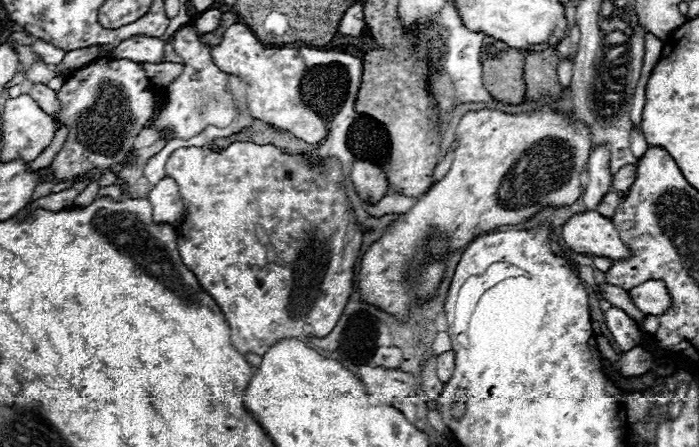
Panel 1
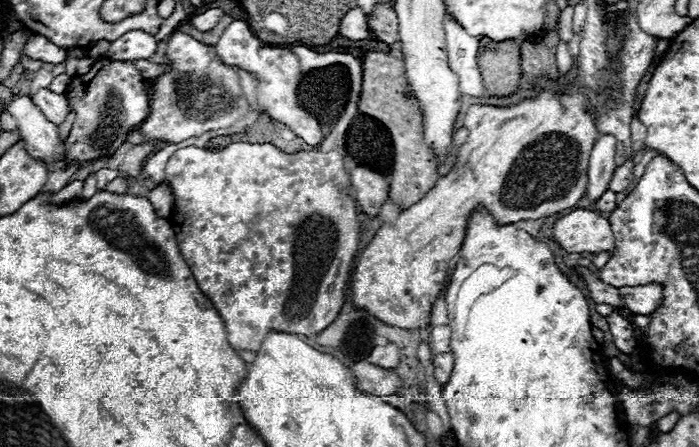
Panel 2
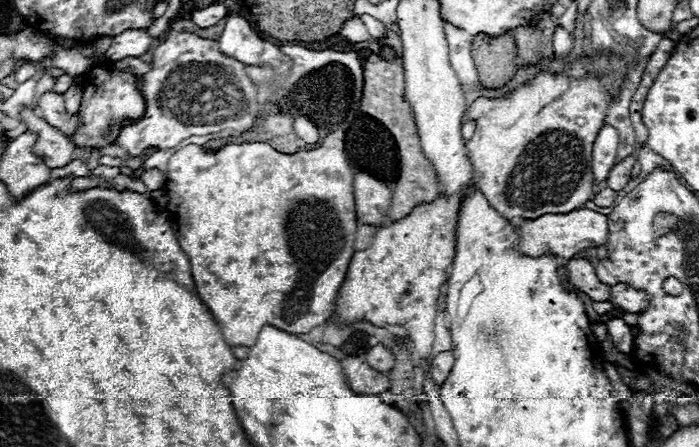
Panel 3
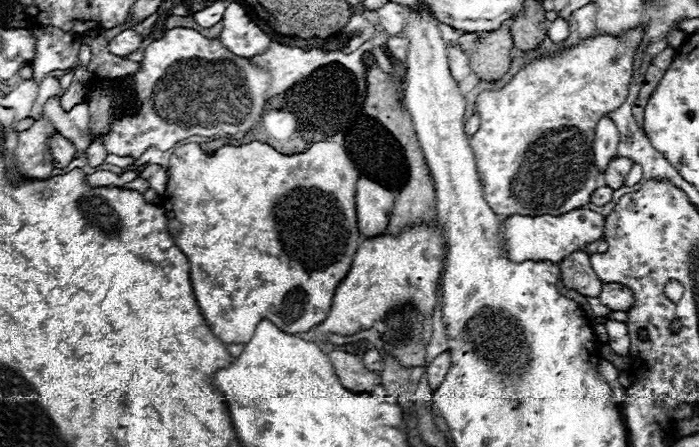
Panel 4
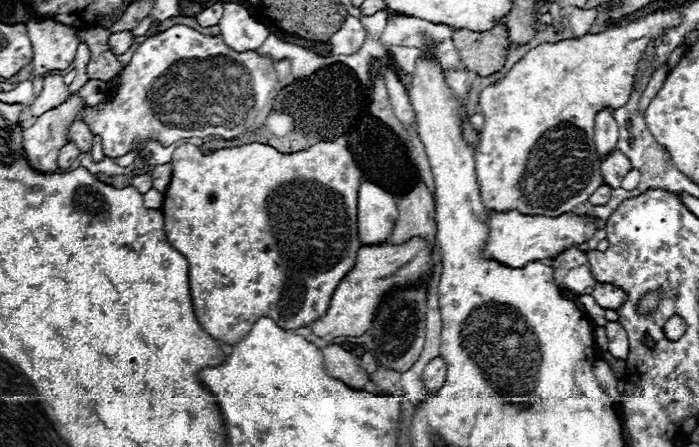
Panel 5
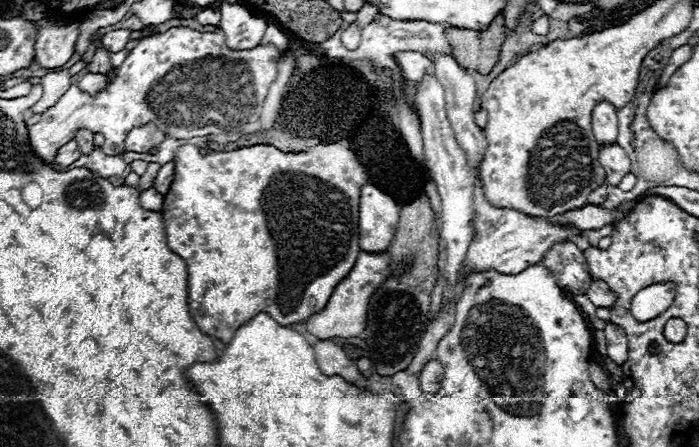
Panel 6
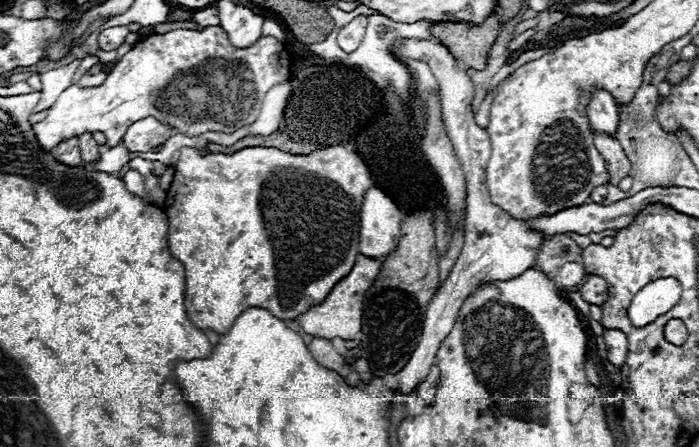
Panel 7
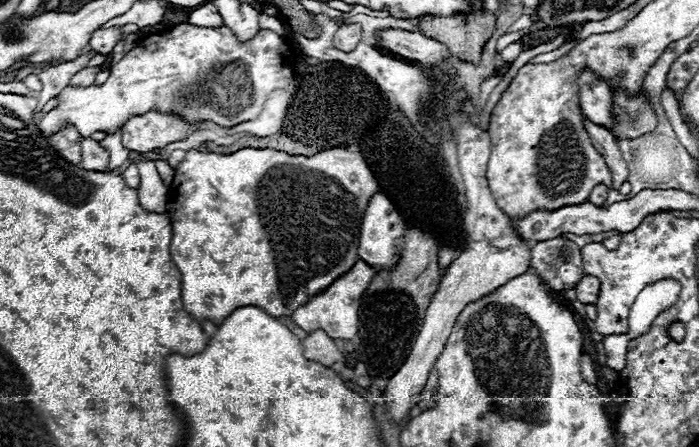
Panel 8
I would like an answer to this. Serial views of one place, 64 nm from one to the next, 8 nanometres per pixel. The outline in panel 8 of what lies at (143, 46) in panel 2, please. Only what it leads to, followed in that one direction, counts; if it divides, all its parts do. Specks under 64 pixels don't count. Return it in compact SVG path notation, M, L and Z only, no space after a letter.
M104 28L104 30L96 30L96 32L92 34L88 46L90 46L92 52L98 52L98 54L110 54L118 40L120 40L118 28Z

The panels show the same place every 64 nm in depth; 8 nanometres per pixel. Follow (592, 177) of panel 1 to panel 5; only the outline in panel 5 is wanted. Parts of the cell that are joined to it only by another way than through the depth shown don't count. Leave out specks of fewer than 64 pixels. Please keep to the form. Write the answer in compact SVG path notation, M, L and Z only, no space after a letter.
M604 108L596 114L594 120L594 144L598 150L598 156L610 154L610 150L616 148L618 142L618 124L614 120L614 114L610 108Z

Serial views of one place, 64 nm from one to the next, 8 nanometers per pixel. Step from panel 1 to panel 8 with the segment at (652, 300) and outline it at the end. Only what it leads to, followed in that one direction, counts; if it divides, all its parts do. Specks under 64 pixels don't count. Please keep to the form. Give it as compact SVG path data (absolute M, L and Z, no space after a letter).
M584 276L578 284L576 284L576 298L582 304L594 304L598 300L598 290L600 290L600 282L594 276Z

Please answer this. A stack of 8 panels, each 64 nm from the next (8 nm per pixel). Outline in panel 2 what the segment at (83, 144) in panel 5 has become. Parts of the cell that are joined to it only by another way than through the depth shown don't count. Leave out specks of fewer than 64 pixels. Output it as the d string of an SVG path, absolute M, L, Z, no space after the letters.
M42 88L32 96L32 102L56 126L60 126L68 116L68 100L66 100L64 94L56 94L56 92L48 90L48 88Z

